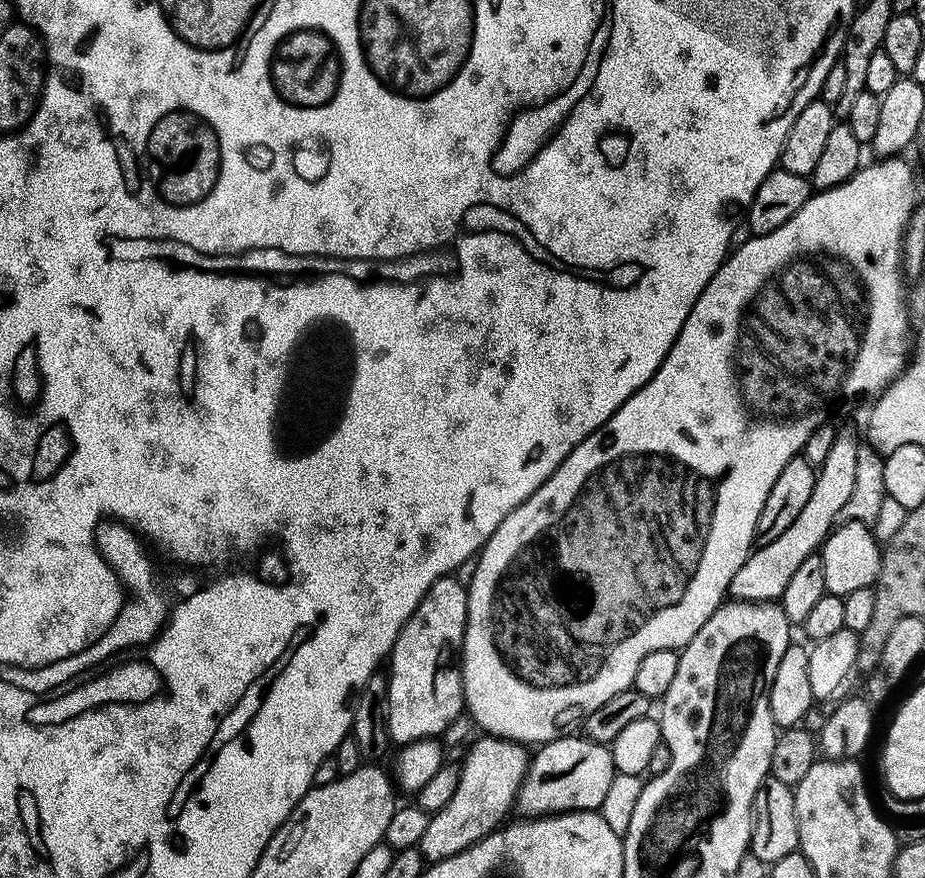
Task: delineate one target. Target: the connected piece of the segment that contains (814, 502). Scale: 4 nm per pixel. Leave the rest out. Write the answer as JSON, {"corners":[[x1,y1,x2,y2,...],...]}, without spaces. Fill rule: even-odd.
{"corners":[[818,486,814,494,806,502,806,507,798,513,798,518,790,522,784,533,778,534,774,542,759,545,748,553,746,562,728,587,728,596,732,600,751,600,753,602,776,602,786,590,786,585,802,562,810,558,827,540,829,532,841,519,844,507,850,501,851,490,848,486,843,488,824,488]]}

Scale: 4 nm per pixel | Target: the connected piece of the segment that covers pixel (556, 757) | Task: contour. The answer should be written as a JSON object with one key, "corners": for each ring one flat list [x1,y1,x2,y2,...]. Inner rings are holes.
{"corners":[[565,734,535,749,536,756,534,752,514,801,515,811,520,811,521,817,590,812,599,809,606,798,606,790,610,790,610,782,617,774,609,745,596,744,580,734,572,735]]}

